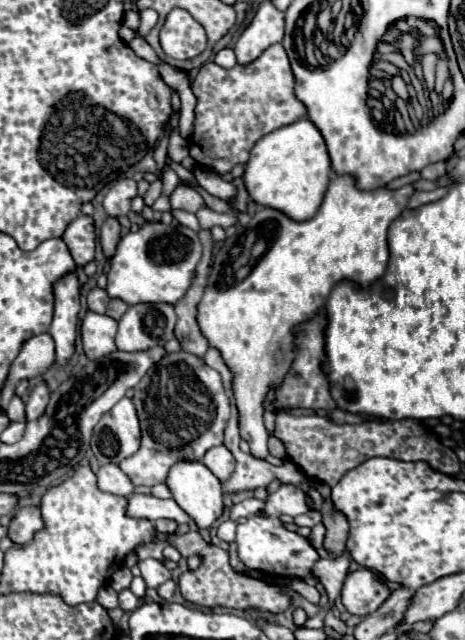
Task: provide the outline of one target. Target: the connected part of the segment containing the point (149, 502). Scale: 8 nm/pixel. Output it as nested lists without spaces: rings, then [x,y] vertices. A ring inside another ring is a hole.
[[[131,494],[129,498],[129,506],[127,506],[127,514],[135,516],[135,518],[147,518],[151,522],[159,520],[159,518],[169,518],[175,520],[177,524],[187,524],[189,516],[177,506],[177,502],[173,498],[169,500],[161,500],[155,496],[145,496],[145,494]]]

